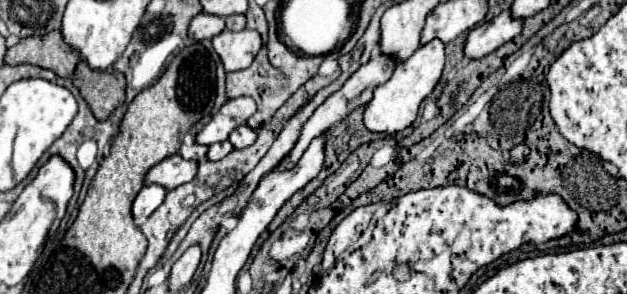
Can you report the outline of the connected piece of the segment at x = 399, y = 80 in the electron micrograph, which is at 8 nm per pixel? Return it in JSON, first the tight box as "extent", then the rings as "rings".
{"extent":[364,39,444,135],"rings":[[[438,39],[418,47],[416,53],[408,61],[400,63],[394,69],[392,77],[384,85],[374,89],[374,97],[366,105],[366,111],[364,111],[364,125],[368,127],[368,131],[394,135],[394,133],[400,133],[406,127],[410,127],[414,123],[414,119],[418,117],[420,103],[438,85],[442,69],[444,69],[444,45]]]}

